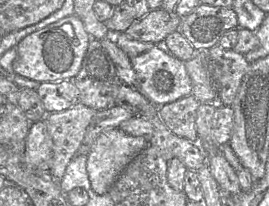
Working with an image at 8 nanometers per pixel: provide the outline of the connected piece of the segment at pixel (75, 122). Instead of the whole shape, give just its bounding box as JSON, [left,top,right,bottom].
[44,102,98,181]

